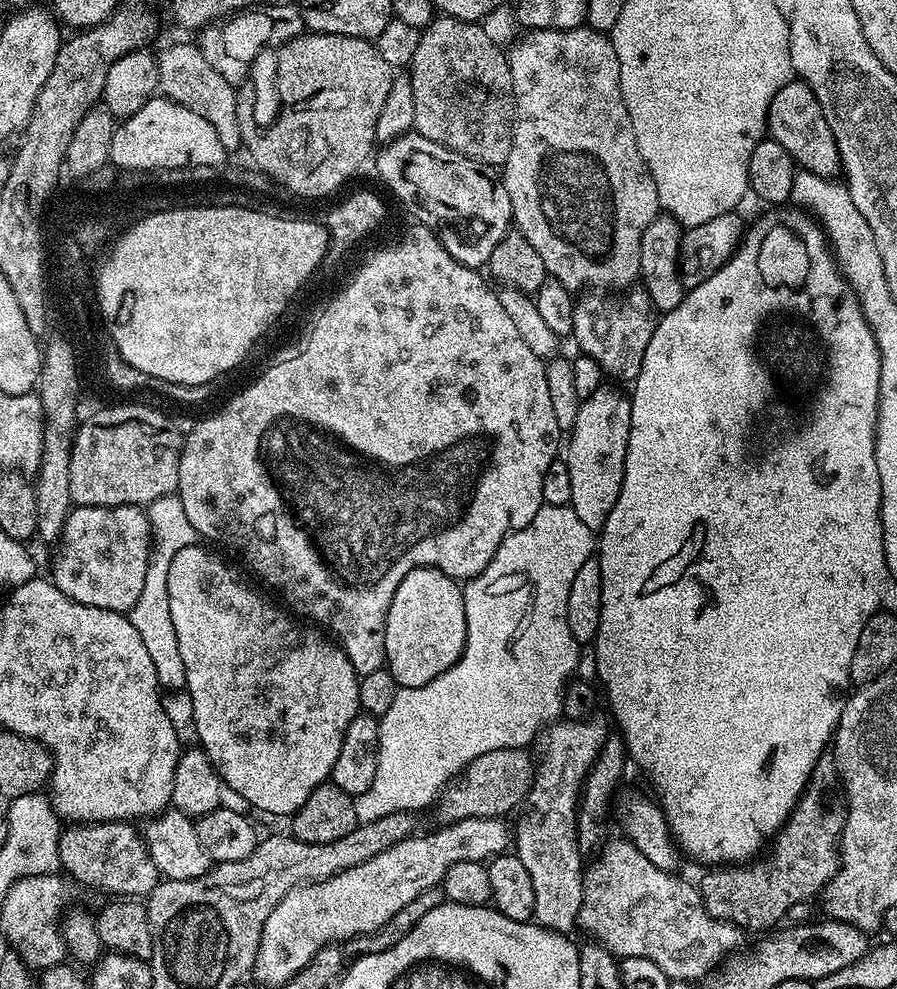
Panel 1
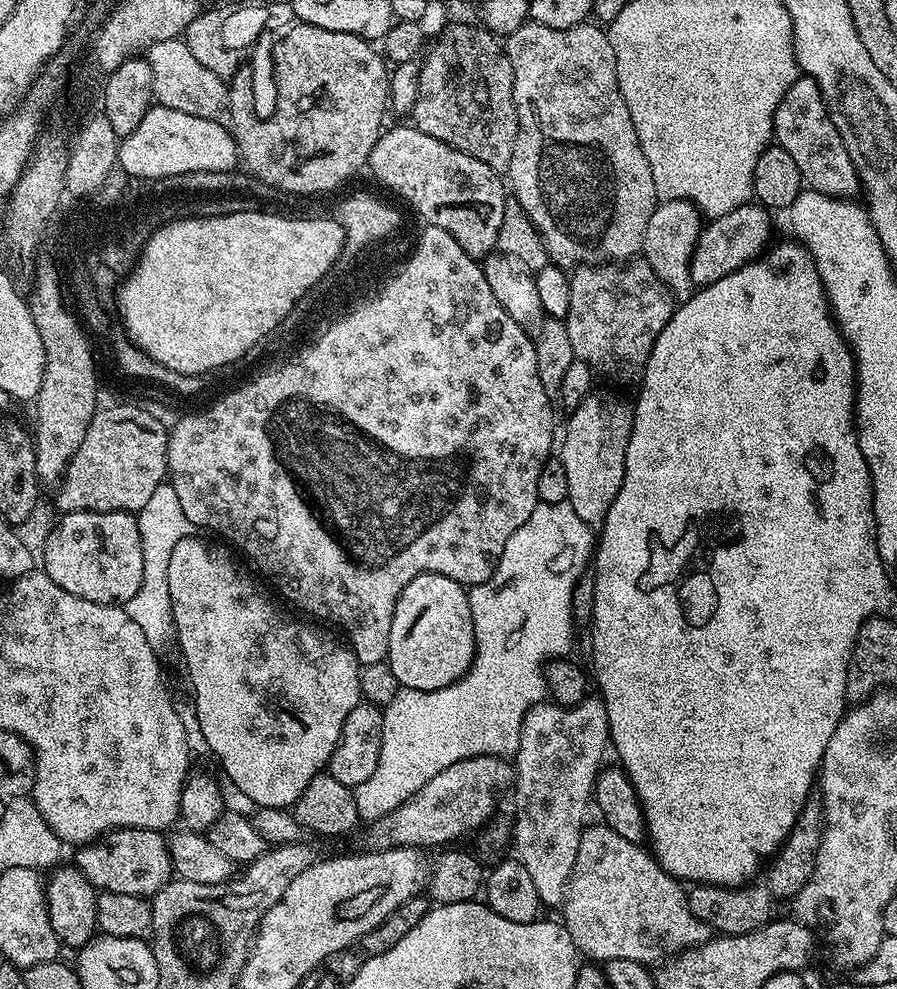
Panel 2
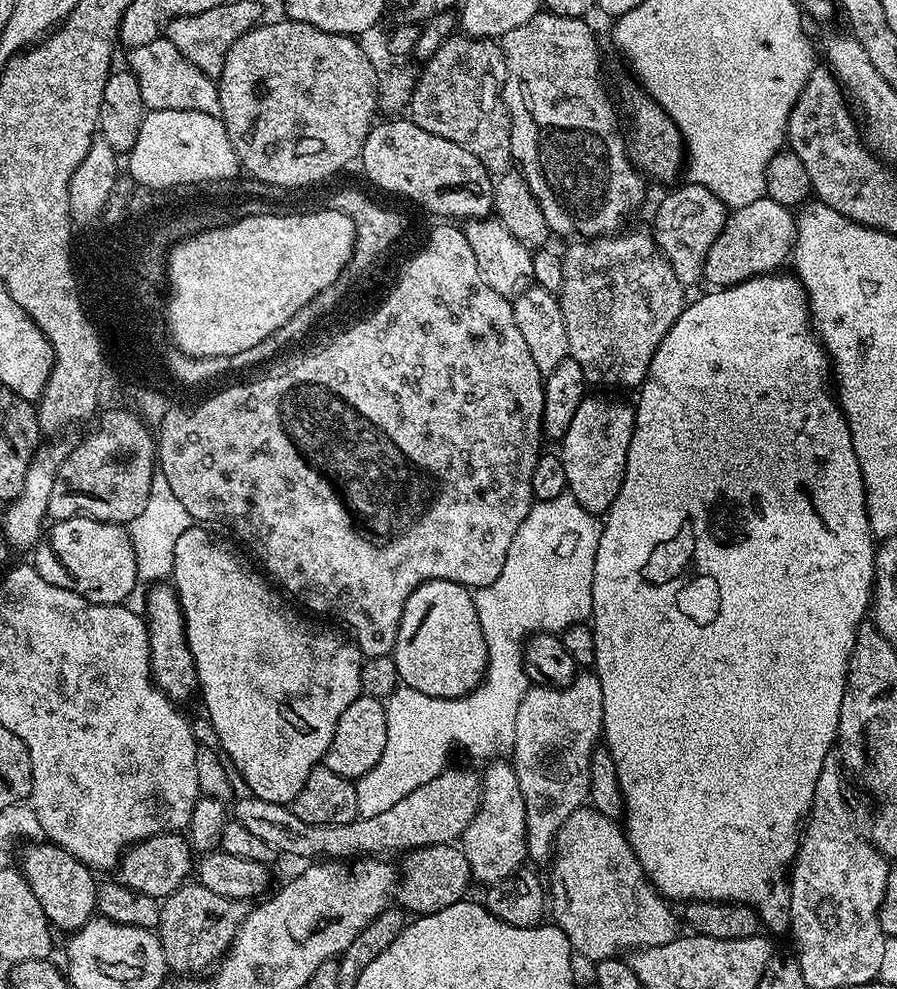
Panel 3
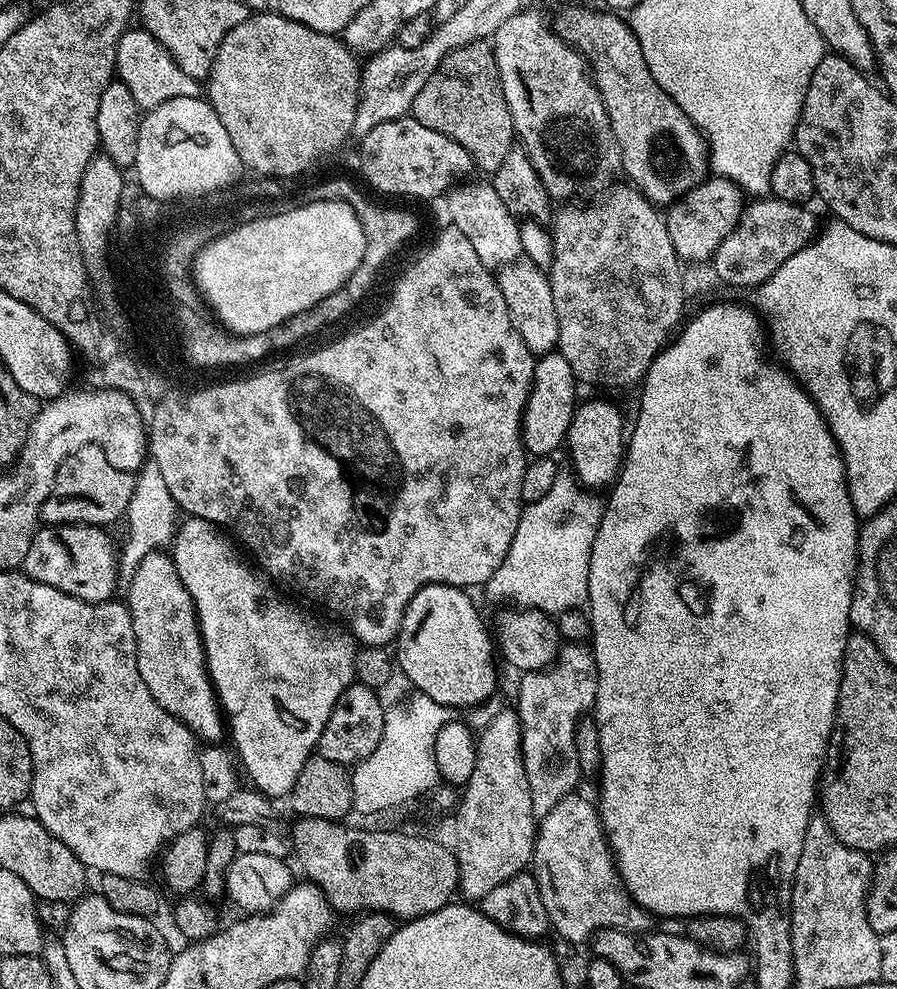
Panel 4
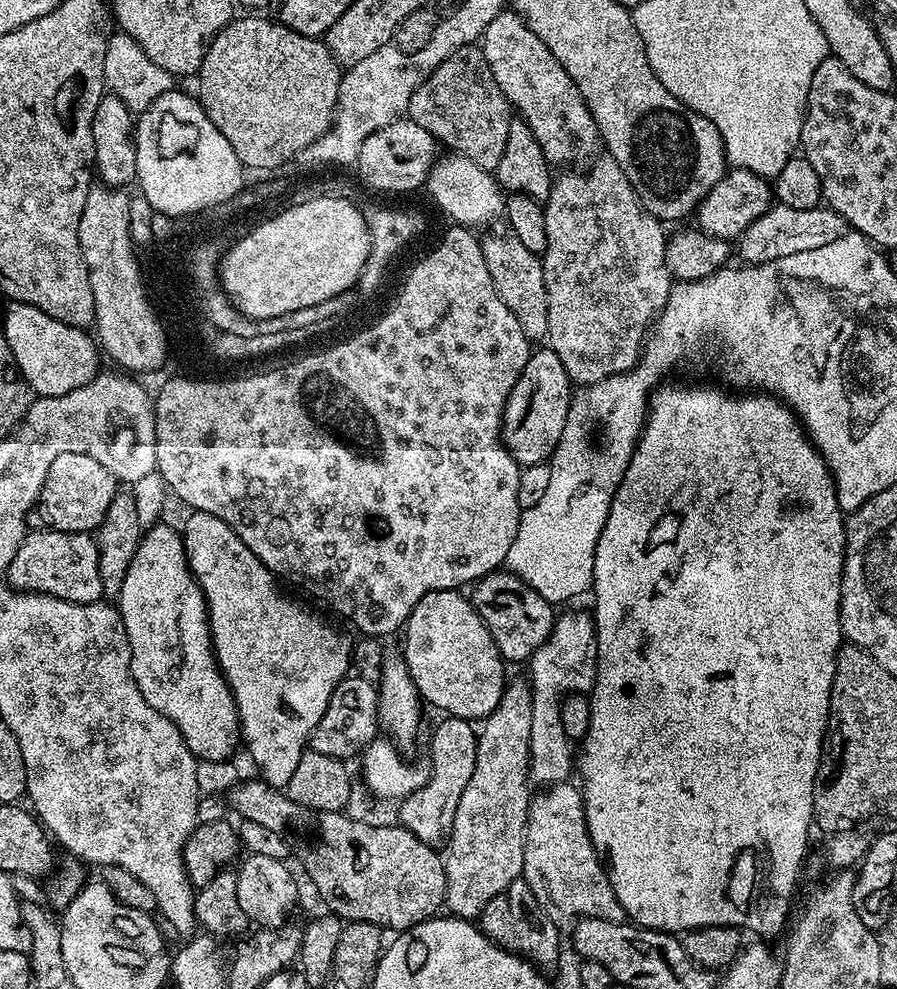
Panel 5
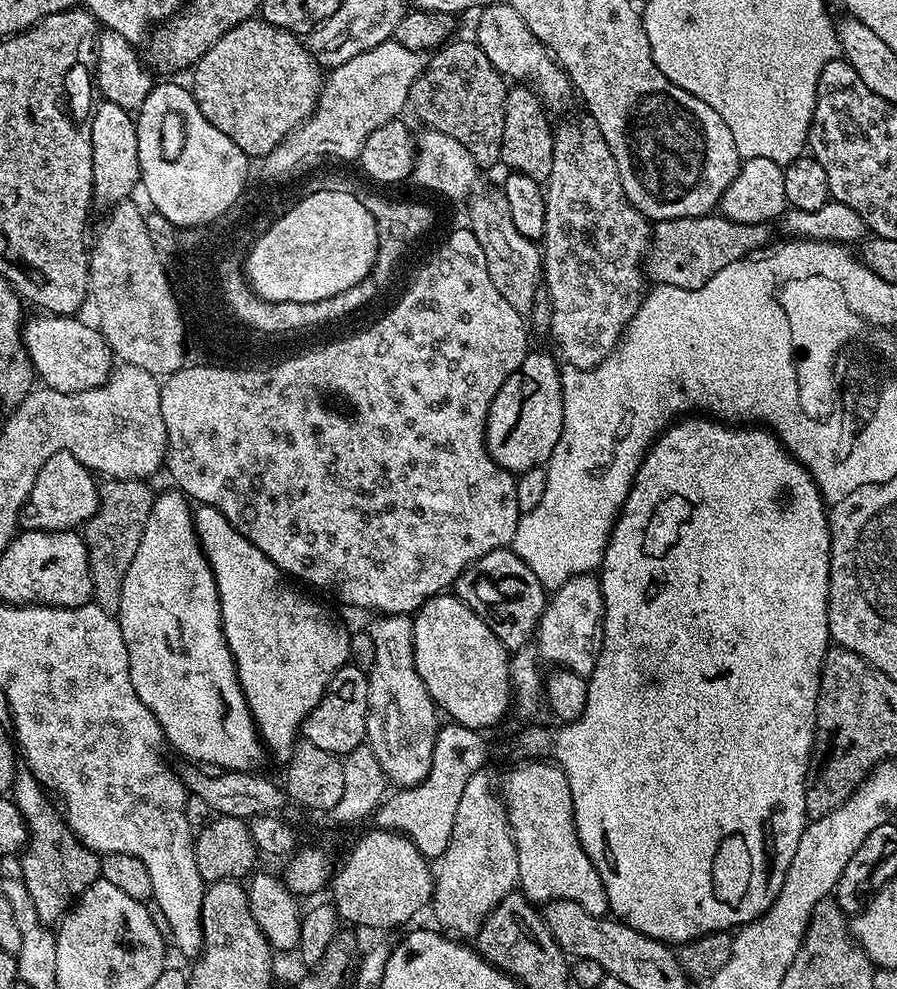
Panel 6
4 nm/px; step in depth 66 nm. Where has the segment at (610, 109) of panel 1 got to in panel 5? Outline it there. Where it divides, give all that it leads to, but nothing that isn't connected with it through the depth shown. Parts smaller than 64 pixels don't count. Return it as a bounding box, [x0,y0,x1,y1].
[482,12,601,166]

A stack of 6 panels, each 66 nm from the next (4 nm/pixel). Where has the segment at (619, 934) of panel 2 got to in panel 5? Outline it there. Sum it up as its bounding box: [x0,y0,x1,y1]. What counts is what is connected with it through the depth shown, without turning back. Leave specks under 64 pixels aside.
[522,784,624,922]

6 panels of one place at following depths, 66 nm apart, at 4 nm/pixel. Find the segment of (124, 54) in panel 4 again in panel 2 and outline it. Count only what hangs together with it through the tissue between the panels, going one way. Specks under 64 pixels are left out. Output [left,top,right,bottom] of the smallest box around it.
[146,38,231,125]

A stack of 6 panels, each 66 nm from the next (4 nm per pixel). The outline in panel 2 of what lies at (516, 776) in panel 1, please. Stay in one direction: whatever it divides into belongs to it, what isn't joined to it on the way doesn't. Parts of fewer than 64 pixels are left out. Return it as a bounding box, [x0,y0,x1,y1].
[364,756,514,852]

